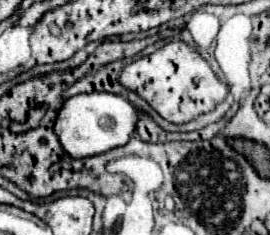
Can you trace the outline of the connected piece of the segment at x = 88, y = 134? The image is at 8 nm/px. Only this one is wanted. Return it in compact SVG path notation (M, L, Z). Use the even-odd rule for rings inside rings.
M108 92L76 94L68 98L58 110L54 134L58 136L66 154L70 154L72 158L88 158L124 146L136 128L136 120L138 112L134 110L134 106L118 94Z

